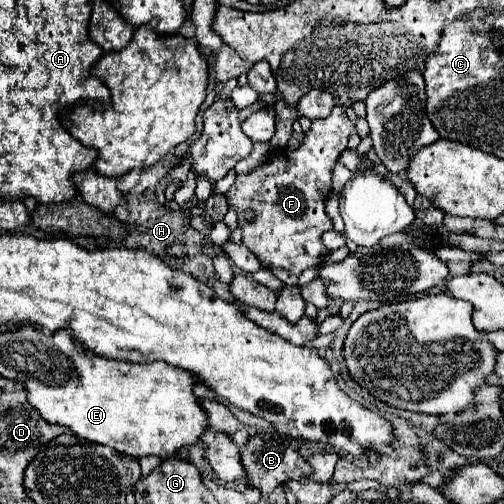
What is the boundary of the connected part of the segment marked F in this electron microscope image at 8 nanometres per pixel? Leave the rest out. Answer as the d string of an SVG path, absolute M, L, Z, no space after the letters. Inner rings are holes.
M333 107L329 117L313 121L299 149L275 149L261 167L247 175L237 175L225 197L237 211L243 243L265 265L285 269L297 277L307 267L319 265L319 257L327 253L321 235L333 229L333 221L325 213L325 199L331 193L331 171L339 155L347 149L347 137L353 133L355 125L347 119L343 107ZM245 211L253 211L251 221L245 219Z

